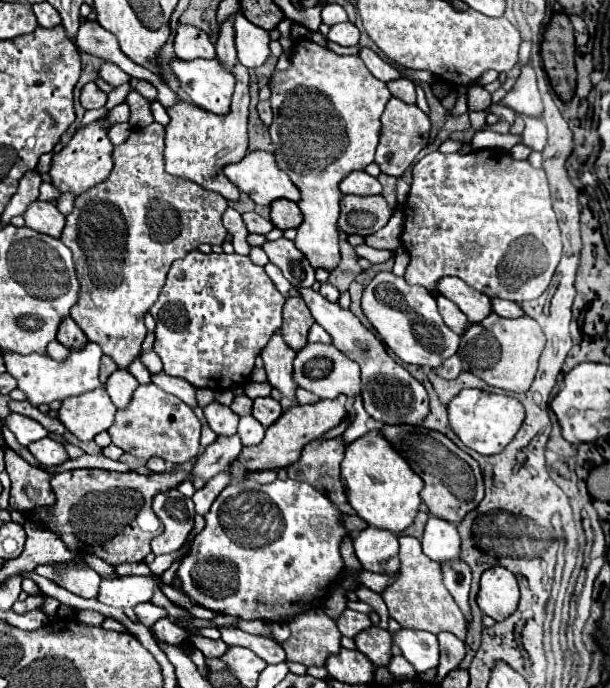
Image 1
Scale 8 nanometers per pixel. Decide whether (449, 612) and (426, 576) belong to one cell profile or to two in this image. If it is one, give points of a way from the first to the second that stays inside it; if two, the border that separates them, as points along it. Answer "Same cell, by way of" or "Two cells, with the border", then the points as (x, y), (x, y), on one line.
Same cell, by way of (439, 595)

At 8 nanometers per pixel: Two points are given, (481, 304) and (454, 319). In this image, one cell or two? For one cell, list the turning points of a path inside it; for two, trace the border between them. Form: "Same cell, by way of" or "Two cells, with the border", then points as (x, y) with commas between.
Two cells, with the border (438, 294), (444, 295), (457, 305), (467, 316), (470, 324)

